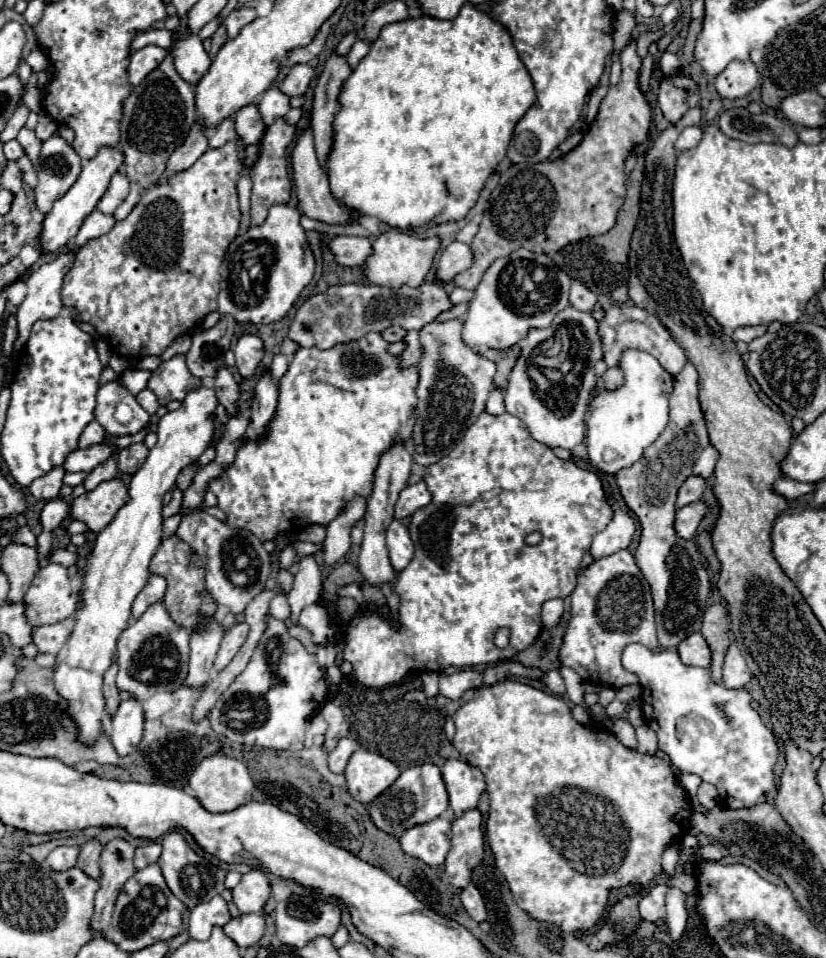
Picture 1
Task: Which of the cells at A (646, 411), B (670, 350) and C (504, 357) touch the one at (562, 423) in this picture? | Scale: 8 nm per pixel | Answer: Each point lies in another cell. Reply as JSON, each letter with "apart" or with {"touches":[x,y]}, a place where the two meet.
{"A":{"touches":[584,418]},"B":{"touches":[599,339]},"C":{"touches":[514,365]}}

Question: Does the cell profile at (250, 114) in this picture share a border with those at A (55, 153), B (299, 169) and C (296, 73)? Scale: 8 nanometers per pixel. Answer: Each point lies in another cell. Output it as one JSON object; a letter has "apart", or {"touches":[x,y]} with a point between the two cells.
{"A":"apart","B":"apart","C":"apart"}

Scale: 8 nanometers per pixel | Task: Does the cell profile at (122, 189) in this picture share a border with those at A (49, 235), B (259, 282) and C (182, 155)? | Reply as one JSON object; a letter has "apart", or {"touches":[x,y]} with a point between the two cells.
{"A":{"touches":[106,191]},"B":"apart","C":"apart"}

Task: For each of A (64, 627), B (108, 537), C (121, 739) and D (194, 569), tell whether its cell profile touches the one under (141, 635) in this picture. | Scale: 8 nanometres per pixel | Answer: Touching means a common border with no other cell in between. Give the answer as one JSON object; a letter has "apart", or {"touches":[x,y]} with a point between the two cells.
{"A":"apart","B":{"touches":[119,636]},"C":{"touches":[135,696]},"D":{"touches":[174,618]}}

